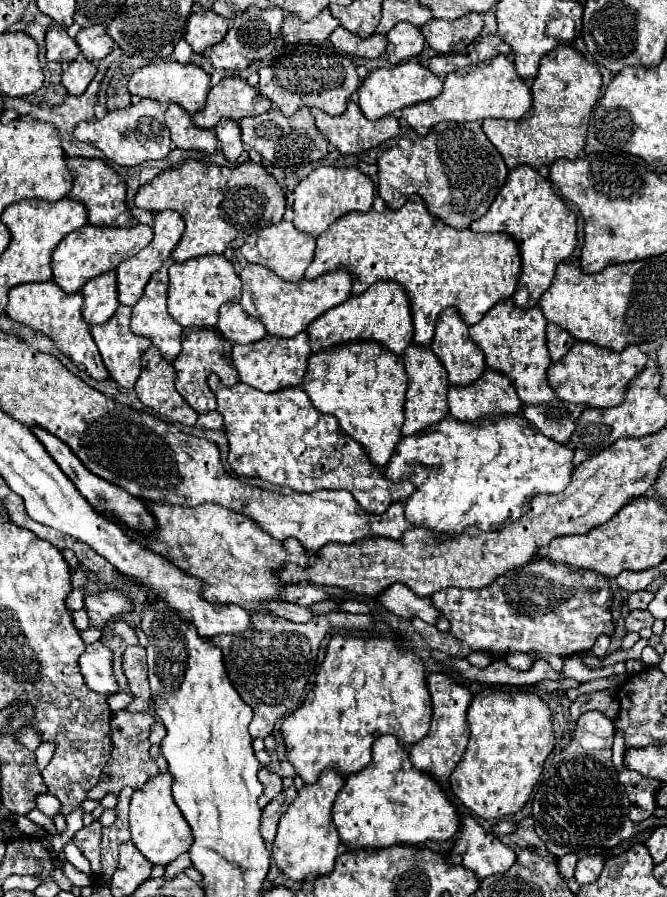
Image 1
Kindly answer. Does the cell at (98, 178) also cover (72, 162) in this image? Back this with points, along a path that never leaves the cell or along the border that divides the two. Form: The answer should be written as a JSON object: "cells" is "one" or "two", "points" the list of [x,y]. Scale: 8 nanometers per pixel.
{"cells":"one","points":[[85,172]]}

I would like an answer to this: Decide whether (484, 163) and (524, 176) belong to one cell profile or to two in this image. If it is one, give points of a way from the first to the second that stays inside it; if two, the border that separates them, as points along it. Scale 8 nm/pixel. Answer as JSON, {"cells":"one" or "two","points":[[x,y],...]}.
{"cells":"two","points":[[470,228],[473,221],[487,214],[495,197],[497,197],[503,185],[507,182],[509,171]]}

